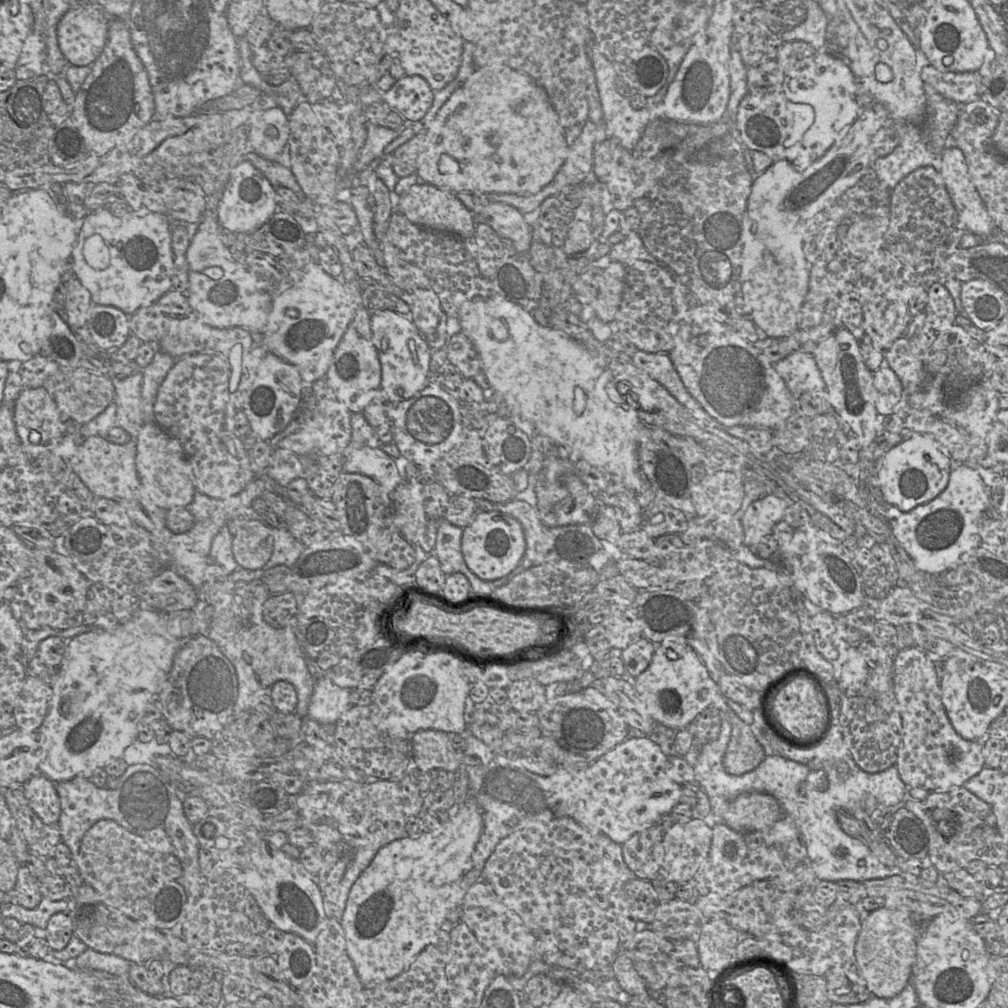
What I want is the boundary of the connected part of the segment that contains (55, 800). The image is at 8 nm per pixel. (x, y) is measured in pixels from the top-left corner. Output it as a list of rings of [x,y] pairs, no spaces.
[[[34,775],[22,784],[24,796],[36,815],[48,825],[57,825],[61,804],[55,783],[43,775]]]

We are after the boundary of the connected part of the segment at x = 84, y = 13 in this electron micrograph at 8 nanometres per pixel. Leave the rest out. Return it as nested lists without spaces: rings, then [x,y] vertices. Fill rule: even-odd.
[[[98,4],[78,5],[67,11],[57,26],[57,40],[68,63],[91,66],[102,53],[111,18]]]

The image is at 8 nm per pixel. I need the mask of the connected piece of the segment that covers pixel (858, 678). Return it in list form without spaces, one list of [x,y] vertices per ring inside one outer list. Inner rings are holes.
[[[847,647],[847,658],[841,668],[839,686],[846,695],[856,695],[869,676],[869,666],[865,656],[855,647]]]

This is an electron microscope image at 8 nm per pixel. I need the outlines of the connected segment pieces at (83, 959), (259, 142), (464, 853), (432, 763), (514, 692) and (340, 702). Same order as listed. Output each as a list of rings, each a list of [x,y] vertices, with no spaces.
[[[87,948],[82,954],[76,958],[61,961],[56,959],[49,949],[48,954],[43,958],[44,961],[64,965],[72,969],[94,969],[106,971],[110,974],[129,977],[130,962],[124,958],[113,954],[106,954]]]
[[[279,106],[253,110],[248,118],[253,152],[290,168],[289,116]]]
[[[469,798],[465,803],[460,806],[454,806],[447,810],[449,820],[436,831],[424,831],[416,837],[404,836],[403,838],[394,840],[385,846],[381,847],[375,854],[370,864],[362,871],[356,881],[353,883],[343,915],[340,919],[340,924],[343,929],[346,951],[351,961],[354,964],[357,975],[364,986],[374,986],[380,982],[392,979],[402,973],[414,958],[430,943],[432,943],[440,931],[442,925],[447,921],[448,915],[451,910],[458,904],[462,905],[462,900],[465,891],[462,889],[462,879],[465,874],[472,869],[471,857],[473,850],[480,838],[483,829],[483,816],[477,803]]]
[[[424,729],[411,738],[412,763],[422,770],[443,769],[455,772],[463,764],[463,752],[456,750],[443,731]]]
[[[535,680],[513,681],[506,688],[511,709],[536,713],[547,701],[547,689]]]
[[[329,673],[324,674],[315,680],[306,718],[321,725],[335,724],[351,706],[350,690],[334,684]]]

